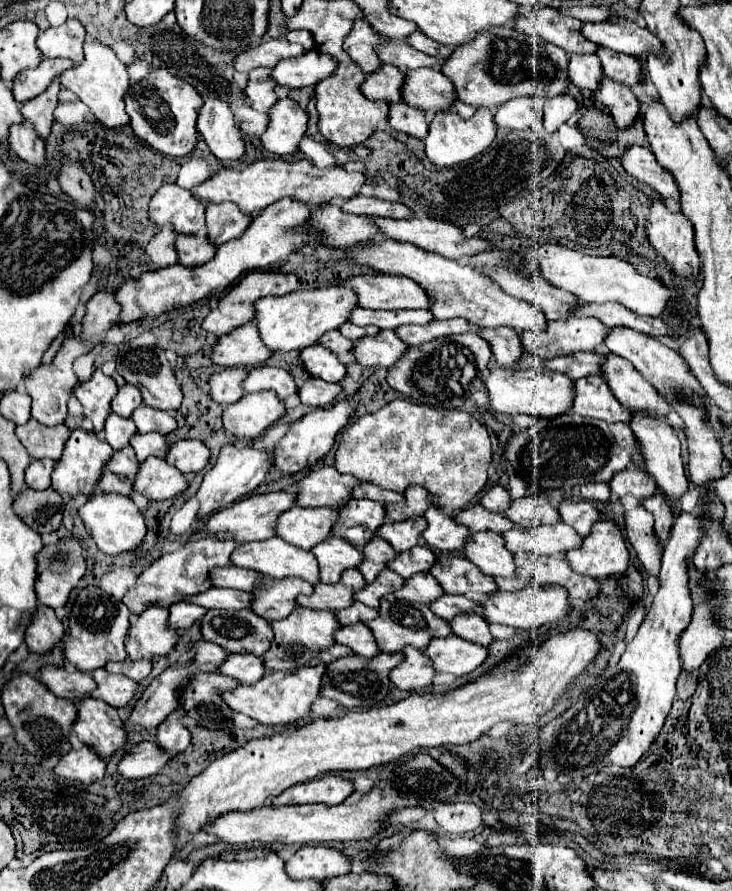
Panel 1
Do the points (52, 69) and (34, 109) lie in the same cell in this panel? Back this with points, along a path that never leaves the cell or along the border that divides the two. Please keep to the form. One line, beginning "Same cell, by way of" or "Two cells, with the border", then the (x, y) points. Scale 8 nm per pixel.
Two cells, with the border (21, 104), (28, 102), (33, 98), (37, 98), (39, 94), (45, 93), (45, 90), (48, 90), (49, 86), (52, 85), (54, 81), (58, 80)

